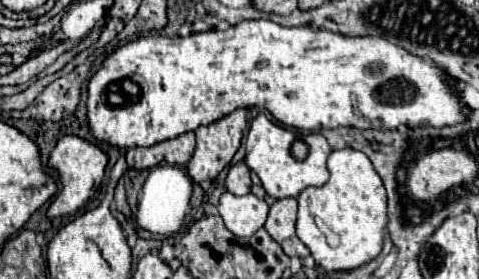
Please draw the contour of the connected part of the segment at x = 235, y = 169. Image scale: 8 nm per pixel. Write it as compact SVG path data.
M240 161L240 163L232 165L230 171L228 171L228 177L226 177L226 191L240 197L240 195L250 193L250 187L252 187L250 169L246 167L246 163Z

